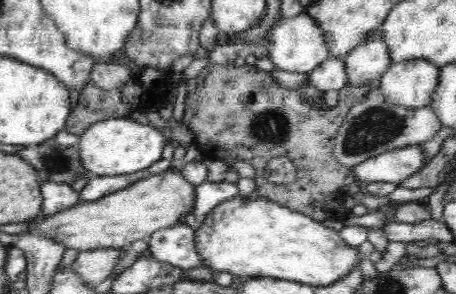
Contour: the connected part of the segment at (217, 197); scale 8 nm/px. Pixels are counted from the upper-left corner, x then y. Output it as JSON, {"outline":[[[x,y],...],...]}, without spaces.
{"outline":[[[219,181],[219,183],[207,183],[195,187],[195,203],[193,209],[185,217],[185,224],[195,231],[206,218],[207,213],[217,207],[223,201],[239,196],[237,184]]]}

